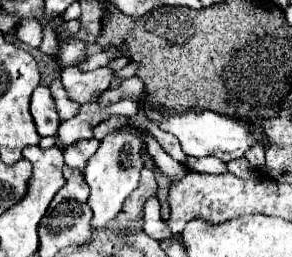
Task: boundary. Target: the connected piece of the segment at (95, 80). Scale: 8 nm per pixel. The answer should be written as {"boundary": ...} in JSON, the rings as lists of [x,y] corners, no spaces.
{"boundary":[[[102,66],[94,72],[80,72],[80,70],[74,72],[74,68],[64,68],[60,76],[62,76],[64,90],[70,96],[70,100],[82,106],[82,104],[96,102],[98,94],[110,88],[112,70],[108,66]]]}

